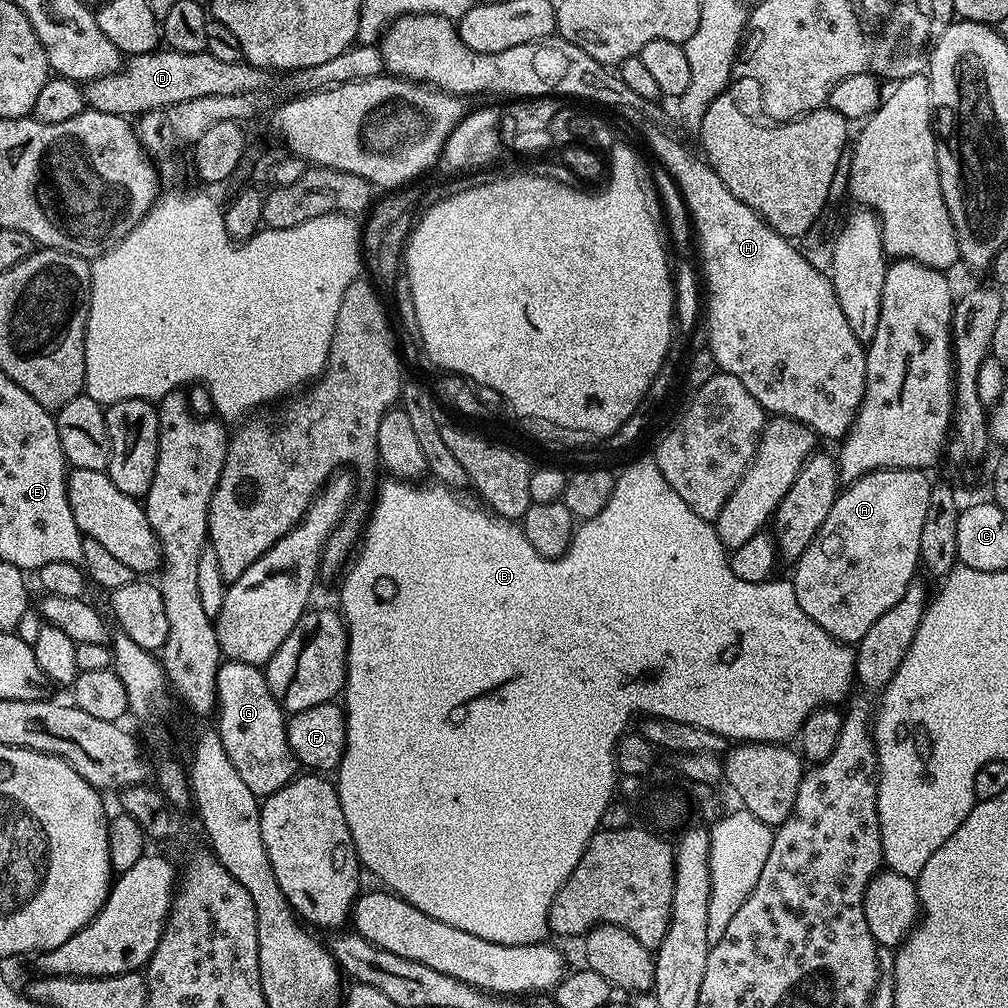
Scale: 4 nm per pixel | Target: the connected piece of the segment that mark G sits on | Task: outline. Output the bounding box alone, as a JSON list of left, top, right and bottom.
[215,660,298,797]

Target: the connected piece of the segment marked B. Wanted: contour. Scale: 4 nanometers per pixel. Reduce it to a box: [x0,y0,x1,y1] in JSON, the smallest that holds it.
[334,458,856,946]

